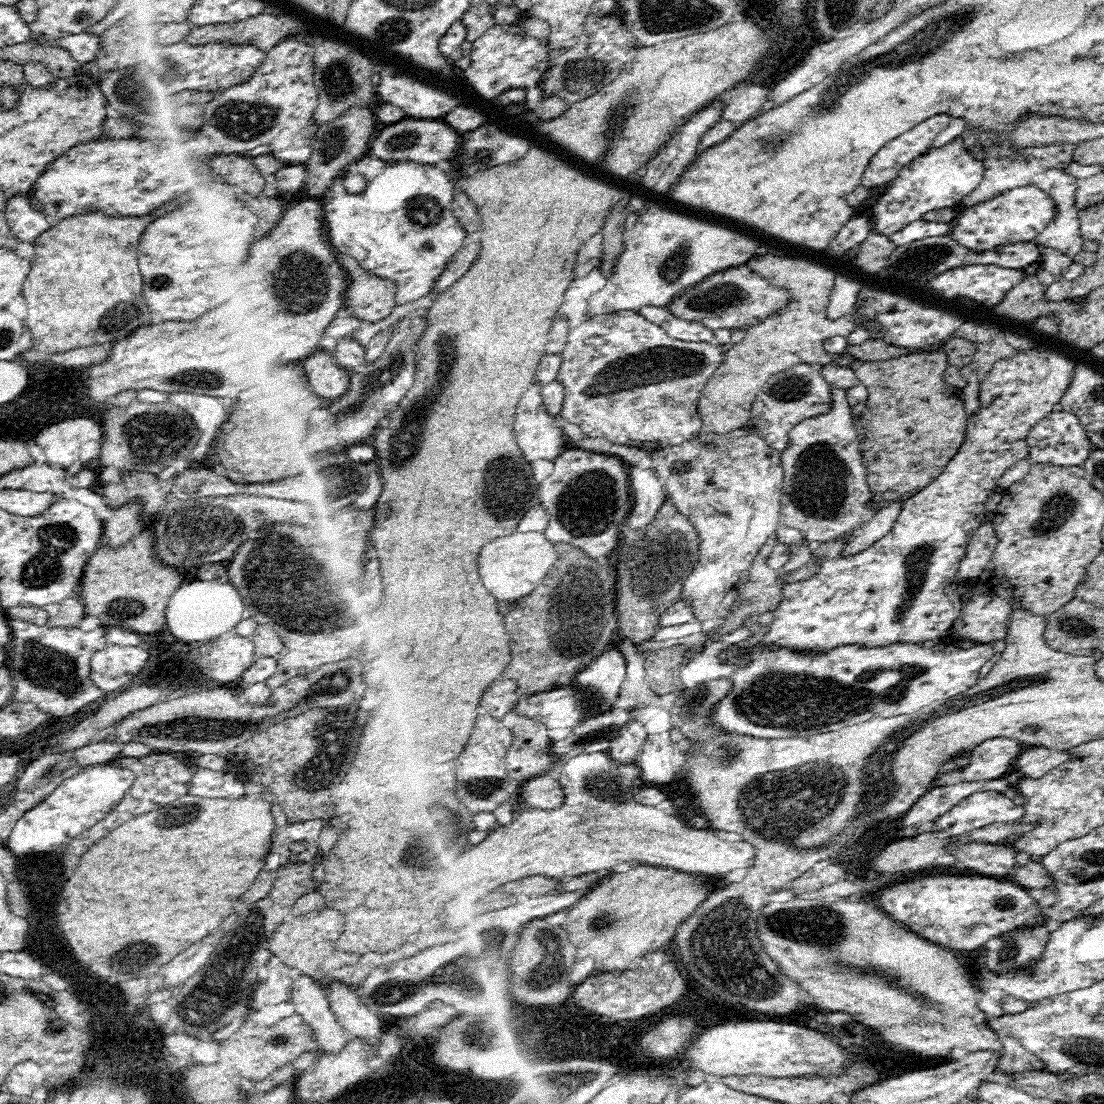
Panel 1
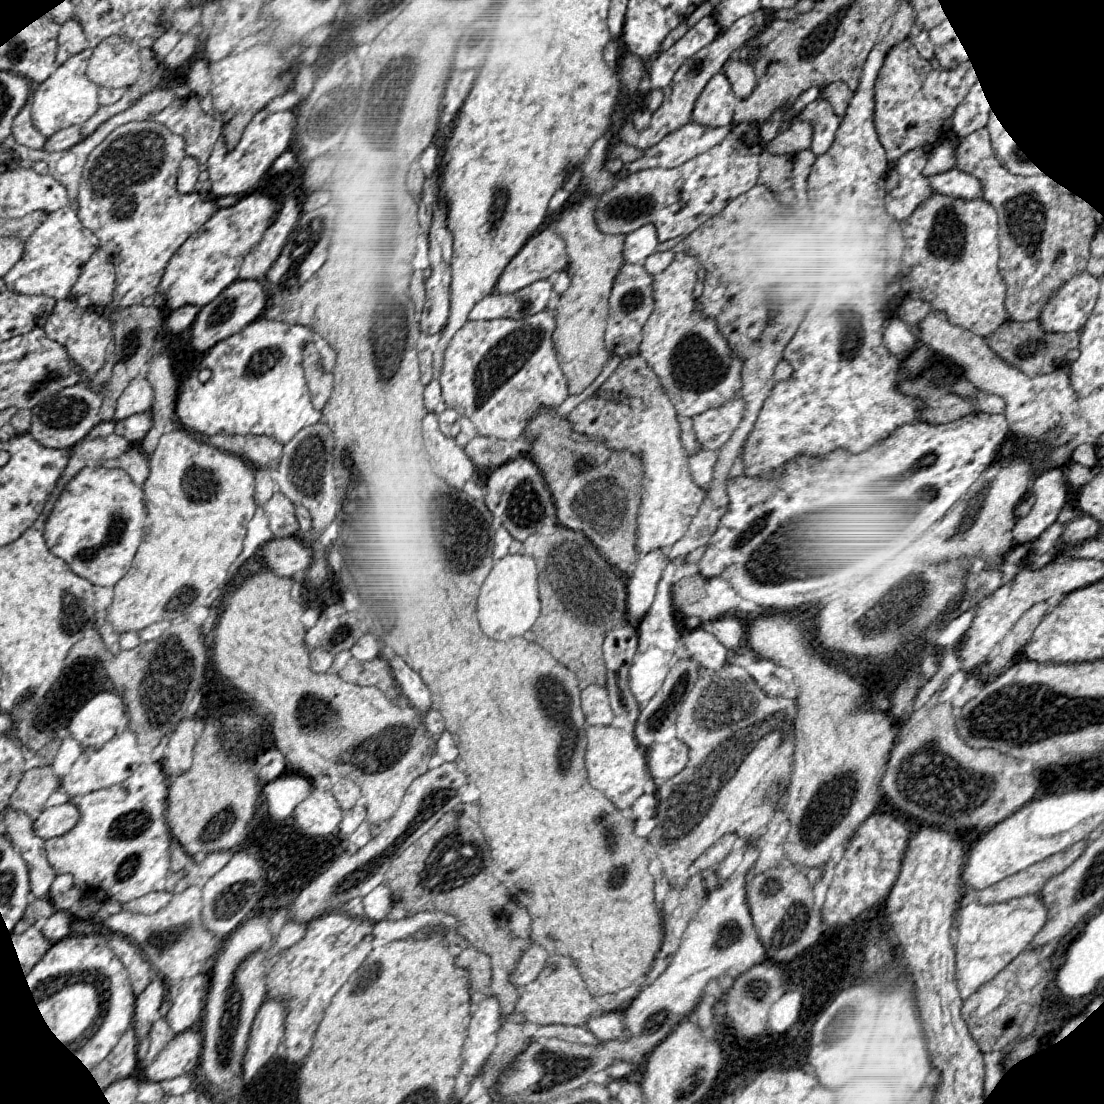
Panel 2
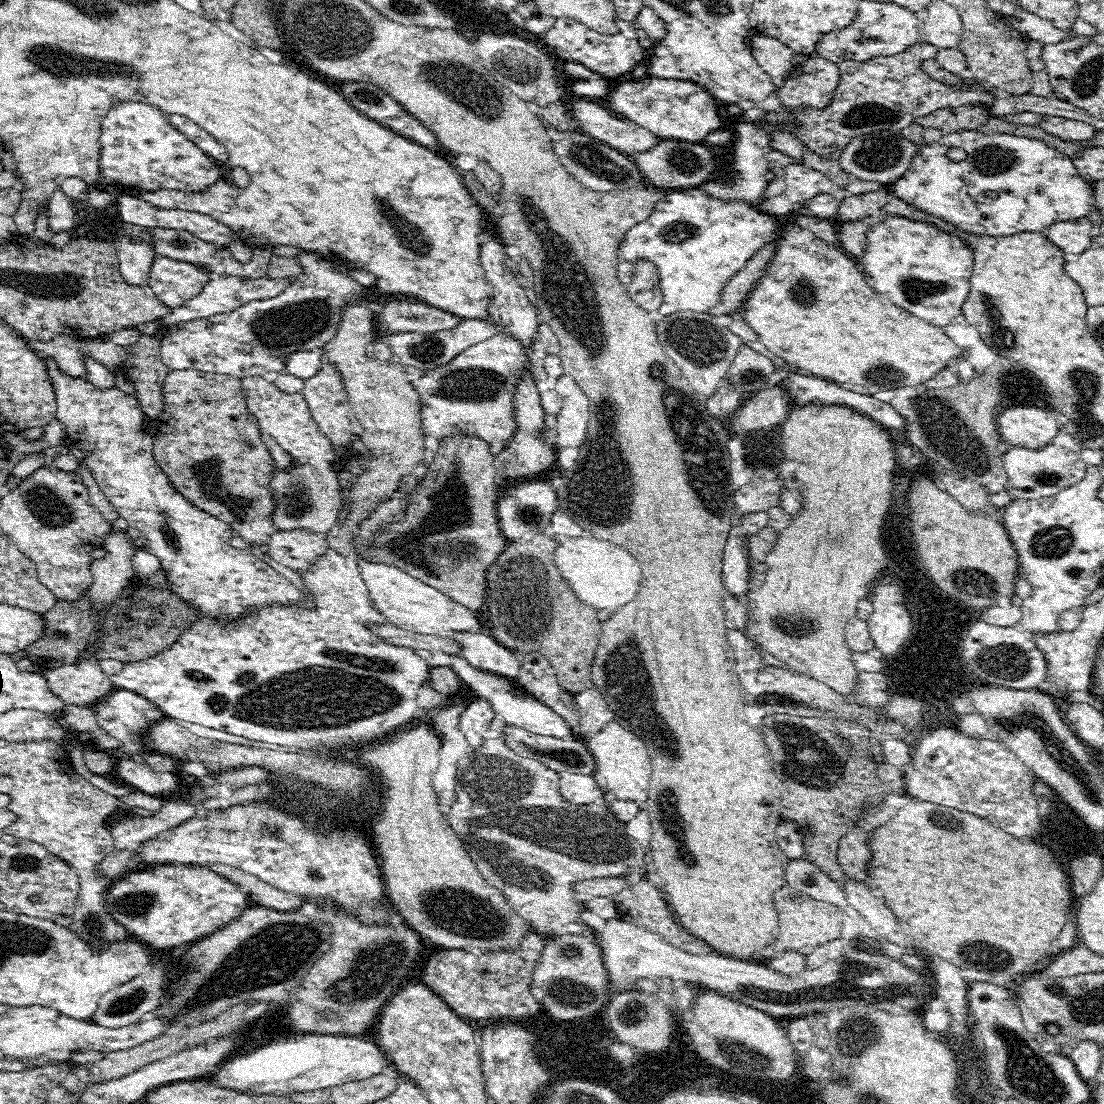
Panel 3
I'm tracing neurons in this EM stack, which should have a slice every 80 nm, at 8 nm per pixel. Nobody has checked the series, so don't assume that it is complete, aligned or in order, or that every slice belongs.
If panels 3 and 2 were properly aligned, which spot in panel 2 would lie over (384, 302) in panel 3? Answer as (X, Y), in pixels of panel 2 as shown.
(543, 236)

